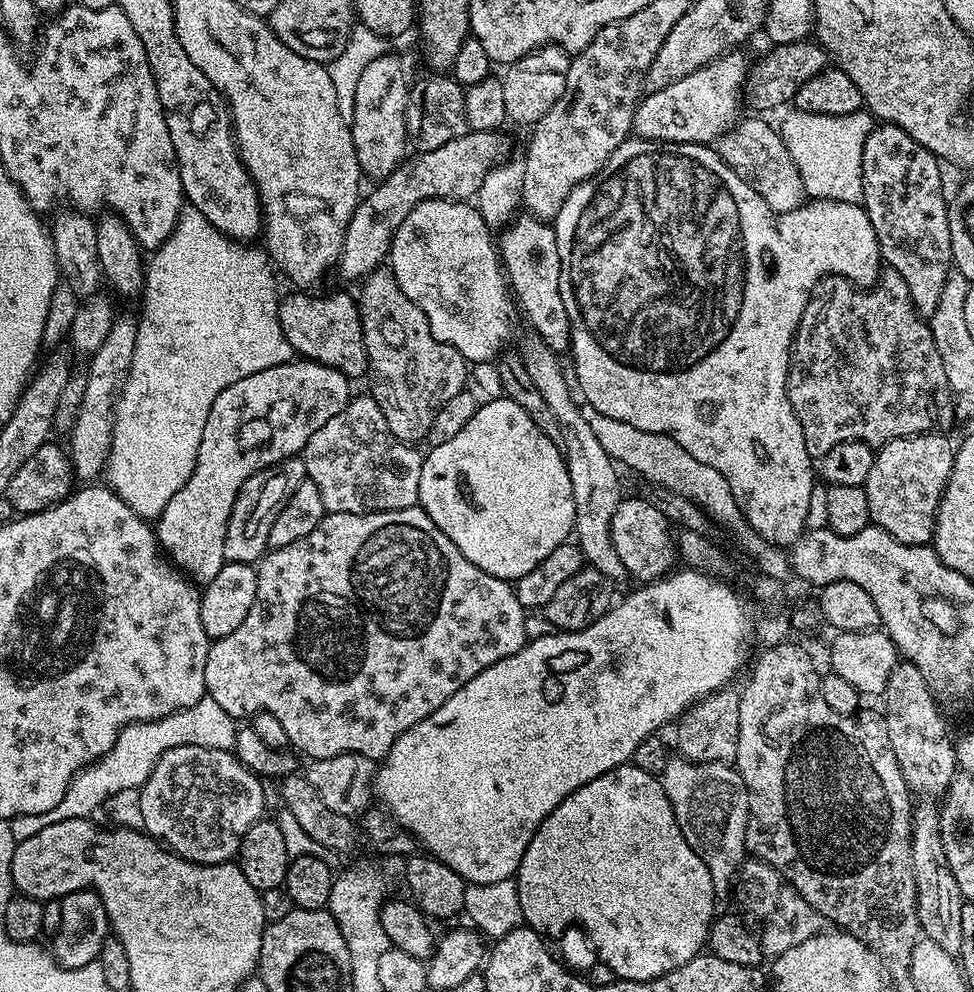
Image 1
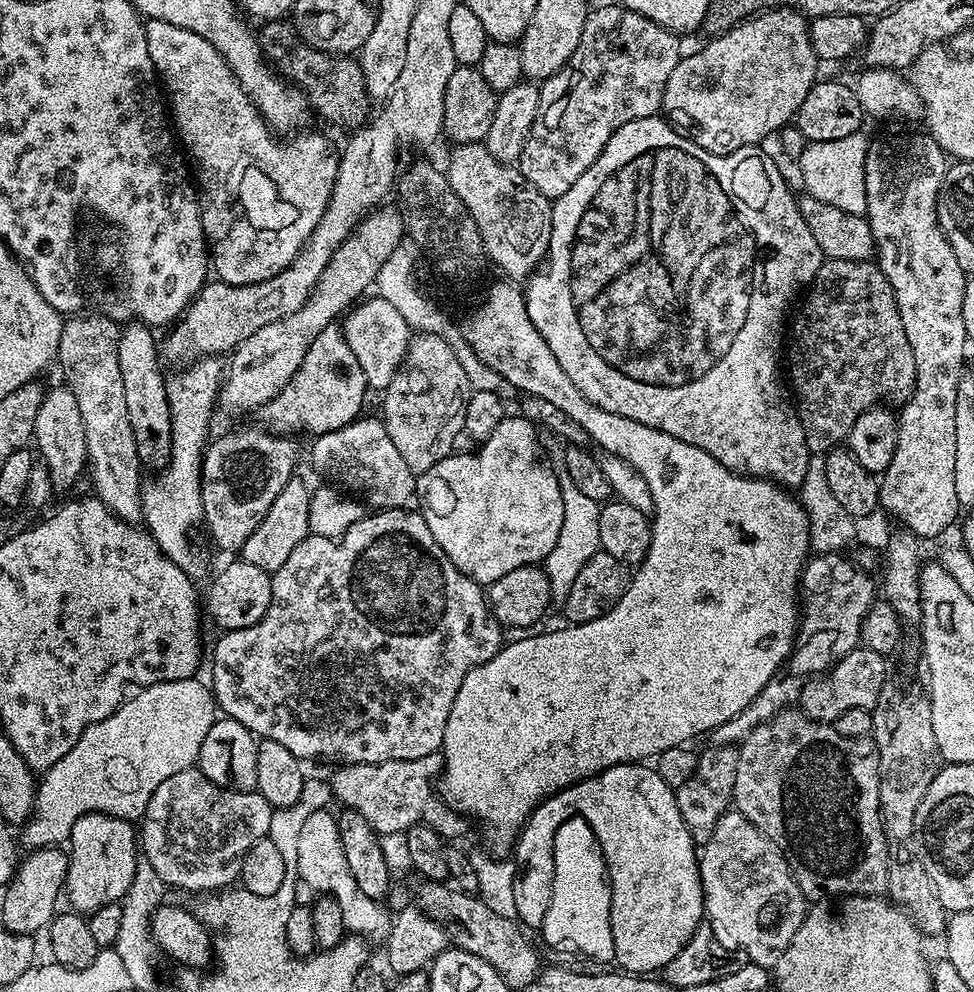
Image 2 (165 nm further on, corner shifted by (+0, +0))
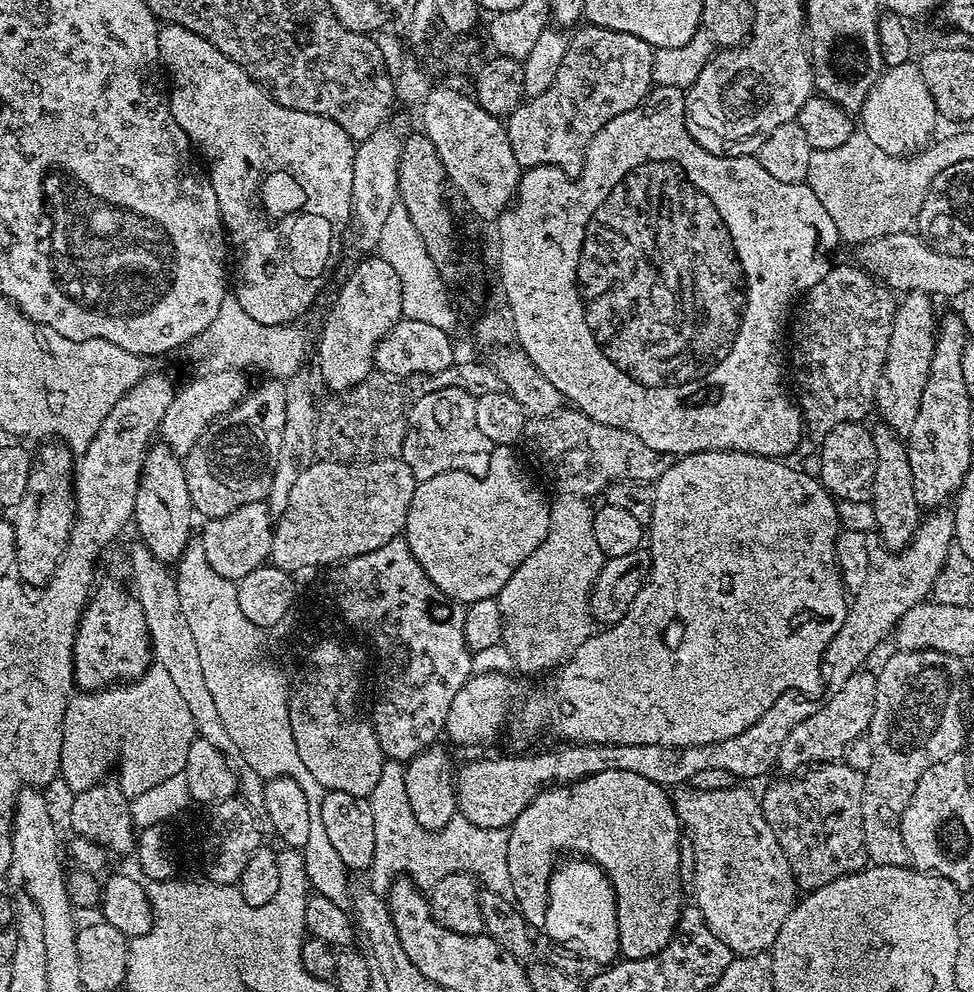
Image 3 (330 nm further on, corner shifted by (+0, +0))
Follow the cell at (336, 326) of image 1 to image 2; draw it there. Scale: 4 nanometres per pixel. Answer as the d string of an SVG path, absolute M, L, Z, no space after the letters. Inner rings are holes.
M377 294L369 295L361 299L343 317L342 331L346 338L346 346L354 350L354 358L358 358L358 366L362 366L362 374L366 378L369 389L388 388L394 374L400 369L405 354L408 353L408 341L414 335L406 320L398 314L397 307L392 306Z

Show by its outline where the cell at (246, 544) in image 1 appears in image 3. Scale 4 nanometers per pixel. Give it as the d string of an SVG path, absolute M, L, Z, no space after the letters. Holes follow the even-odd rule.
M264 378L264 381L262 381L257 388L255 385L255 387L248 392L236 408L230 409L230 411L224 416L221 416L216 423L211 424L205 433L198 438L197 444L190 450L188 455L183 457L184 473L186 474L186 490L190 490L192 507L199 515L201 512L204 518L213 520L214 518L222 518L226 514L238 510L238 506L246 506L246 502L267 501L270 482L274 478L274 466L278 462L278 450L282 450L282 429L286 427L286 390L284 389L284 385L285 381L283 379Z

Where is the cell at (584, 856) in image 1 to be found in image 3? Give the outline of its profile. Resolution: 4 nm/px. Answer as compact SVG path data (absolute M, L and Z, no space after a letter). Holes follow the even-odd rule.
M602 770L602 774L587 776L573 784L563 784L538 794L538 798L534 798L534 802L530 802L530 806L518 814L509 831L513 901L529 929L543 929L546 922L548 883L558 864L556 855L577 848L580 851L577 853L583 854L605 872L613 886L617 904L619 955L625 960L657 956L675 934L680 917L681 843L682 825L673 797L663 784L650 782L650 778L642 778L642 774L630 774L630 770Z

